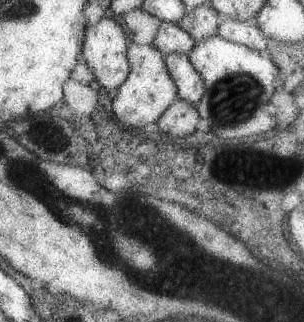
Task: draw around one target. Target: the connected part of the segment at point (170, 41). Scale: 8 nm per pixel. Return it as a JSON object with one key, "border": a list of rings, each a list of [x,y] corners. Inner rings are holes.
{"border":[[[160,21],[151,45],[165,56],[170,53],[186,55],[194,43],[195,40],[177,23]]]}

